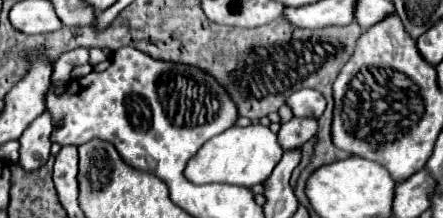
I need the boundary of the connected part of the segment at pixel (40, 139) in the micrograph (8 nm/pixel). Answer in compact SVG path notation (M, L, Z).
M42 113L20 137L20 159L18 163L26 171L34 171L48 161L50 151L50 135L52 135L52 119L50 113Z

